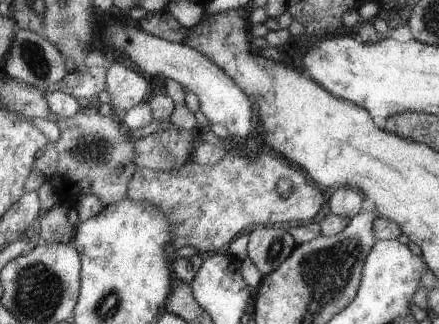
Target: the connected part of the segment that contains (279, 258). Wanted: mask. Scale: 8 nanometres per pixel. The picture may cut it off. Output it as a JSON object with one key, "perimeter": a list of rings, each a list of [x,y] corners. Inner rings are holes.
{"perimeter":[[[274,226],[257,227],[250,232],[249,258],[263,276],[280,268],[297,248],[297,242],[290,231]]]}

